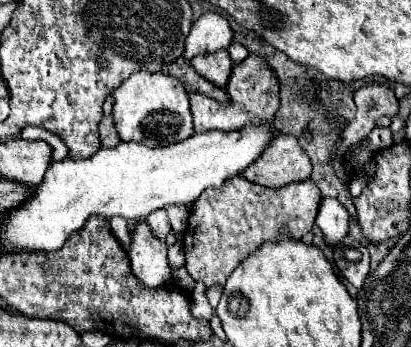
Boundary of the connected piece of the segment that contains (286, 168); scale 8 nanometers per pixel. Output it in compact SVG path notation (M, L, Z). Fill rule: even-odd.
M279 134L271 146L249 166L243 176L265 188L283 188L311 176L311 160L291 134Z

